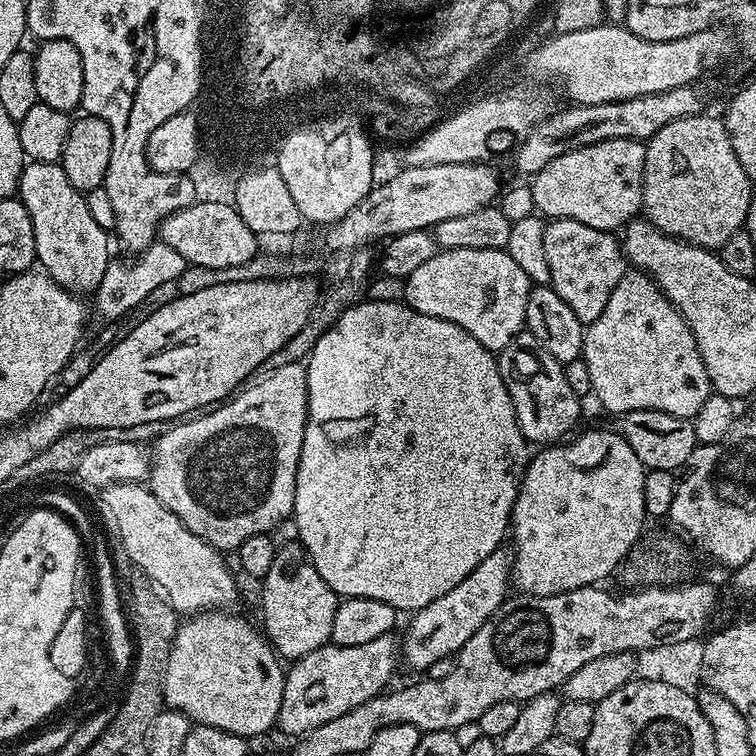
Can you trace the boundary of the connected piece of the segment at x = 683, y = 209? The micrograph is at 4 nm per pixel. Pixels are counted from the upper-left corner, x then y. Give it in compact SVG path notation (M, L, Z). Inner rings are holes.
M701 114L690 118L678 118L670 126L662 126L658 134L646 141L644 150L644 203L643 215L652 225L672 236L698 248L718 250L730 234L745 227L750 210L750 198L754 194L754 181L742 170L742 162L730 146L730 134L719 115Z

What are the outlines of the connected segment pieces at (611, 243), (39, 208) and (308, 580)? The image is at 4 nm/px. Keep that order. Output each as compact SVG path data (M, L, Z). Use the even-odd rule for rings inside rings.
M549 219L544 225L544 242L552 279L550 286L558 298L578 314L585 326L592 324L594 318L606 310L606 302L610 302L614 286L618 286L624 273L629 271L621 241L613 233L594 230L594 226L582 226L582 222Z
M28 162L20 175L18 198L32 219L39 267L67 292L95 293L110 263L109 233L94 222L87 195L70 186L70 178L66 178L59 163Z
M295 542L277 547L270 574L266 574L261 588L264 588L260 592L260 612L264 615L262 632L268 643L276 649L277 656L288 662L300 660L331 641L338 597L334 590L330 590L330 586L326 586L326 582L322 582L322 574L314 570L312 559L308 557L303 544Z

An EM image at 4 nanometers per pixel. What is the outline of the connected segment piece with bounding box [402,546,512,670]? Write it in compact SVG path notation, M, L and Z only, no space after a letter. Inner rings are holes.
M498 547L494 554L490 554L490 558L486 558L486 562L482 562L482 566L478 566L470 575L462 578L462 582L458 582L454 590L442 594L442 598L434 598L430 606L419 608L409 619L412 621L404 632L404 640L402 636L403 663L405 660L412 668L426 670L442 658L455 657L460 648L466 646L466 642L470 642L473 634L504 605L510 592L511 575L511 547Z

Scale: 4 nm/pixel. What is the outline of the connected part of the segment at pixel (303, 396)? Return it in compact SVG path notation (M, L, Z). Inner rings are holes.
M303 363L276 364L273 369L273 372L266 373L261 380L253 379L252 385L249 383L247 386L241 387L235 395L216 406L221 406L221 408L216 408L213 412L205 411L204 416L195 419L194 422L173 426L171 431L157 437L150 448L150 467L146 484L152 489L154 498L158 498L158 502L162 502L162 506L166 506L166 510L170 510L170 514L178 514L182 526L186 526L186 530L190 530L190 534L198 534L198 538L202 538L202 542L206 542L211 548L224 554L235 553L236 549L242 546L242 542L246 542L246 538L254 538L254 534L271 533L272 529L280 522L292 516L296 479L298 478L298 462L302 454L302 438L306 434L306 422L308 421L308 369Z

